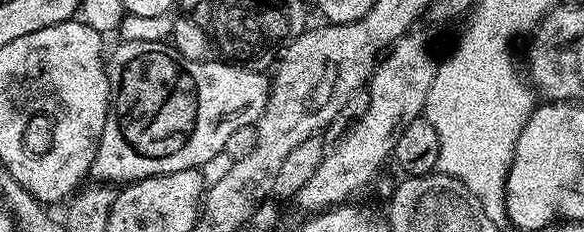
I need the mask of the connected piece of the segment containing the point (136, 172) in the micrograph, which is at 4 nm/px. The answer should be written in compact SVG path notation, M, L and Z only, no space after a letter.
M121 41L118 46L107 57L109 114L91 170L98 182L132 183L184 169L200 170L207 159L225 152L227 139L239 127L253 125L267 107L271 81L256 68L238 67L221 59L183 59L165 41Z

